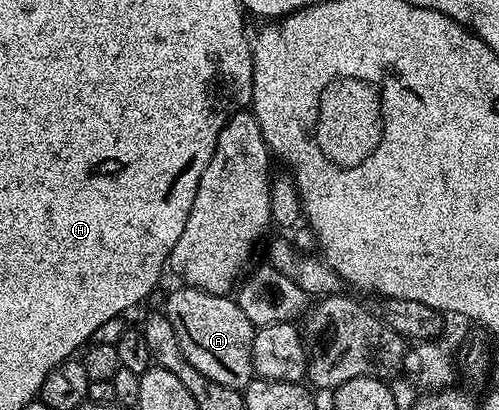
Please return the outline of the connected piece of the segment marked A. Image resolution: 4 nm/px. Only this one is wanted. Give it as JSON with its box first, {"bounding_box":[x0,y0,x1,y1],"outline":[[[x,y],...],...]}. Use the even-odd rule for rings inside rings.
{"bounding_box":[163,285,254,391],"outline":[[[180,285],[165,295],[163,314],[175,329],[175,341],[183,349],[183,357],[213,383],[241,391],[254,379],[253,323],[239,309],[236,298],[201,291],[198,287]]]}

